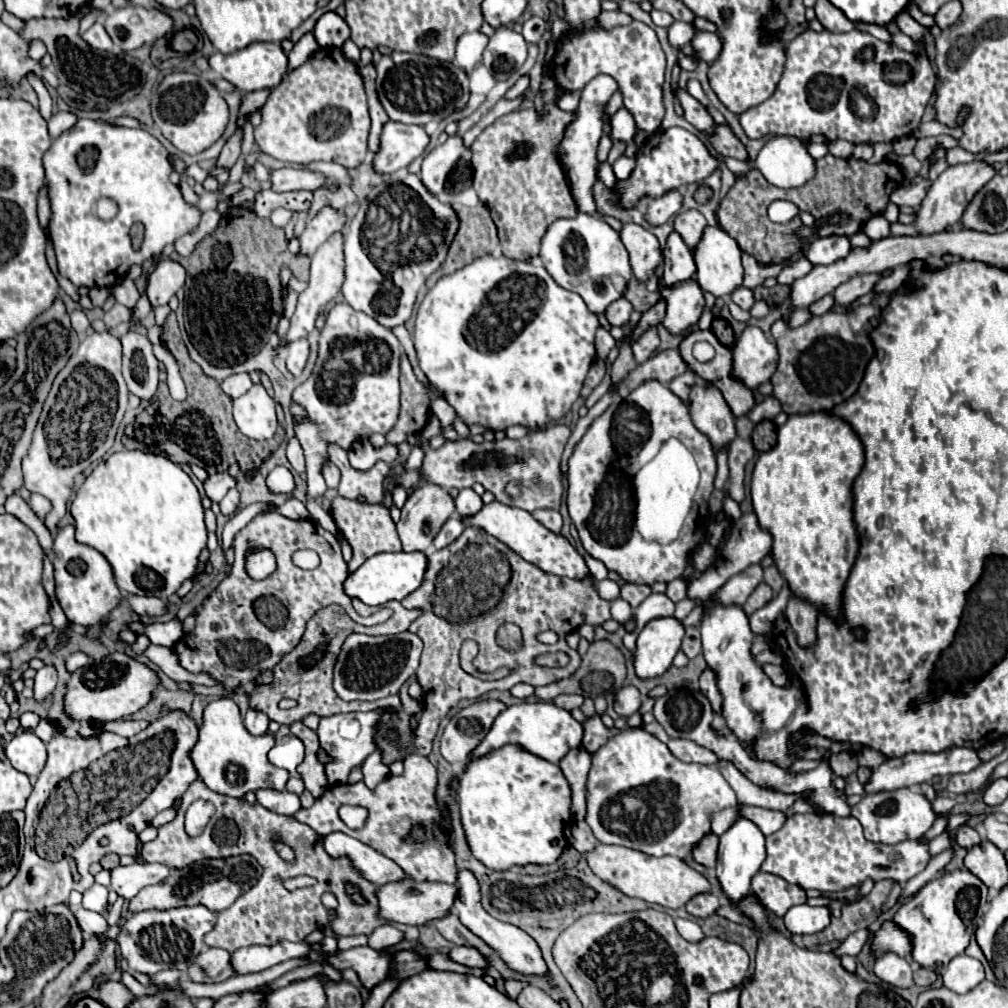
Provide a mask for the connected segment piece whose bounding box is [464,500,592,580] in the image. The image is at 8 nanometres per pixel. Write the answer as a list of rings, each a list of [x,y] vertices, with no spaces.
[[[494,500],[490,504],[486,504],[476,516],[464,518],[464,522],[480,526],[488,534],[496,536],[500,542],[504,542],[506,546],[510,546],[526,562],[532,562],[534,566],[538,566],[540,570],[544,570],[548,574],[566,576],[566,578],[574,578],[574,580],[592,578],[592,574],[590,574],[590,570],[586,566],[584,556],[562,534],[550,532],[530,512],[526,512],[522,508],[512,508],[512,506],[506,506],[506,504],[500,504],[500,502]]]

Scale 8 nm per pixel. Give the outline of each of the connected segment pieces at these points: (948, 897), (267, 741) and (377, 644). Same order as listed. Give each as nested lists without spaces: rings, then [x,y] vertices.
[[[968,870],[948,872],[920,888],[920,892],[902,904],[894,914],[894,924],[912,936],[912,960],[922,968],[940,968],[954,956],[964,954],[976,930],[974,918],[980,902],[988,902],[988,888]]]
[[[220,698],[210,702],[204,710],[202,724],[198,726],[198,742],[190,750],[190,760],[202,782],[218,794],[242,798],[248,790],[274,788],[282,791],[290,775],[284,768],[276,768],[268,762],[268,752],[274,744],[276,740],[270,734],[252,736],[242,724],[238,706],[230,698]]]
[[[412,632],[392,636],[354,634],[346,640],[338,656],[334,668],[334,690],[342,700],[378,700],[398,694],[400,686],[418,670],[422,646],[424,642]]]

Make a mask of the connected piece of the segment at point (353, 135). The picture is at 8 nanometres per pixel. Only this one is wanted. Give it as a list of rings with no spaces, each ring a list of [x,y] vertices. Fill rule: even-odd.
[[[322,48],[270,92],[262,106],[262,122],[254,130],[254,138],[262,152],[276,160],[292,164],[324,160],[352,170],[368,156],[368,130],[368,104],[356,64],[346,60],[340,48]]]

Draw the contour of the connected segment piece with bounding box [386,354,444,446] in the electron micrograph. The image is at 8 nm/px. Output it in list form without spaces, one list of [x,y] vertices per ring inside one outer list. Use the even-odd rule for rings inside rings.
[[[406,354],[400,358],[400,388],[402,388],[402,398],[400,398],[400,418],[396,426],[386,434],[388,444],[402,444],[410,436],[422,432],[426,424],[430,422],[430,404],[432,398],[444,398],[440,390],[436,390],[432,384],[424,386],[412,370],[412,364]]]

